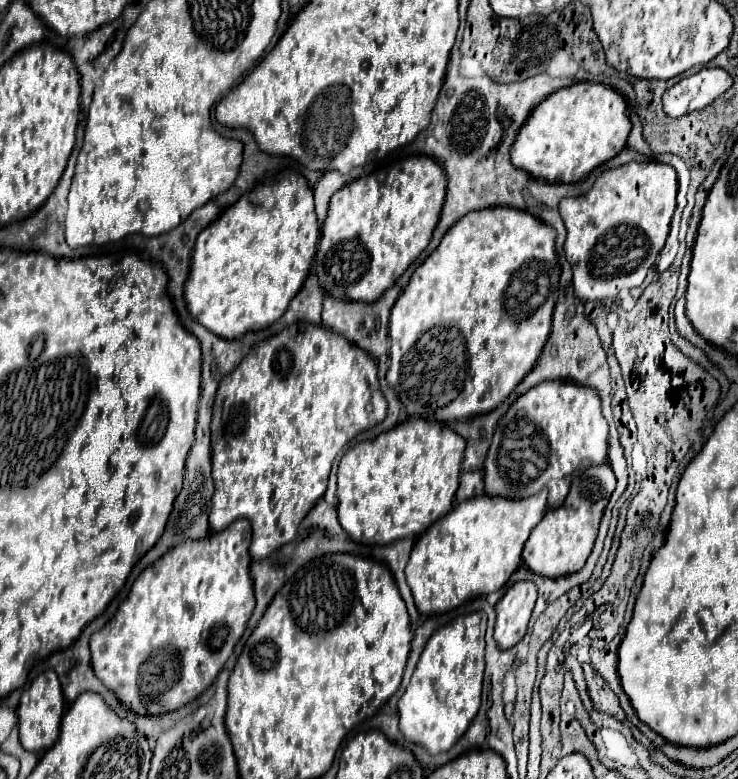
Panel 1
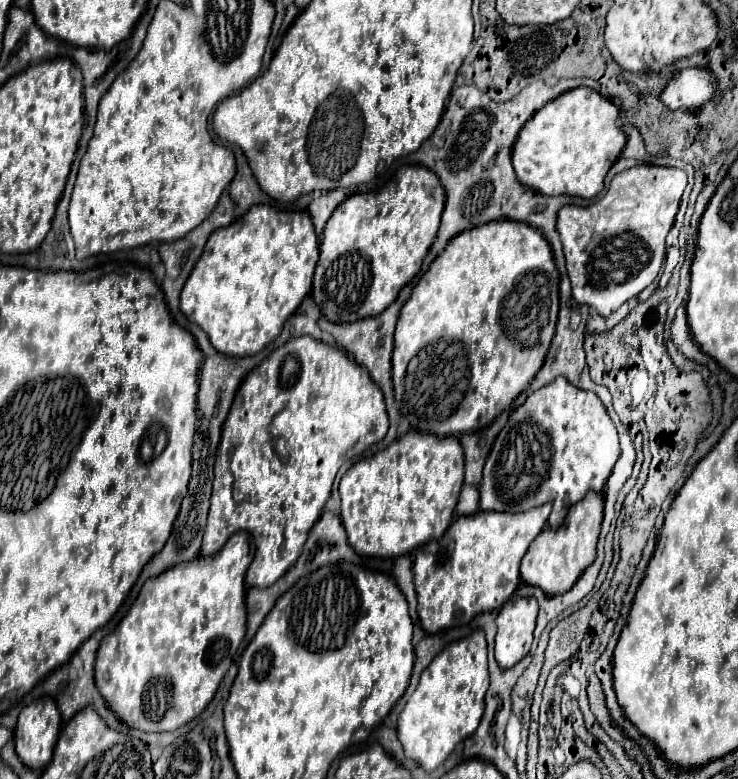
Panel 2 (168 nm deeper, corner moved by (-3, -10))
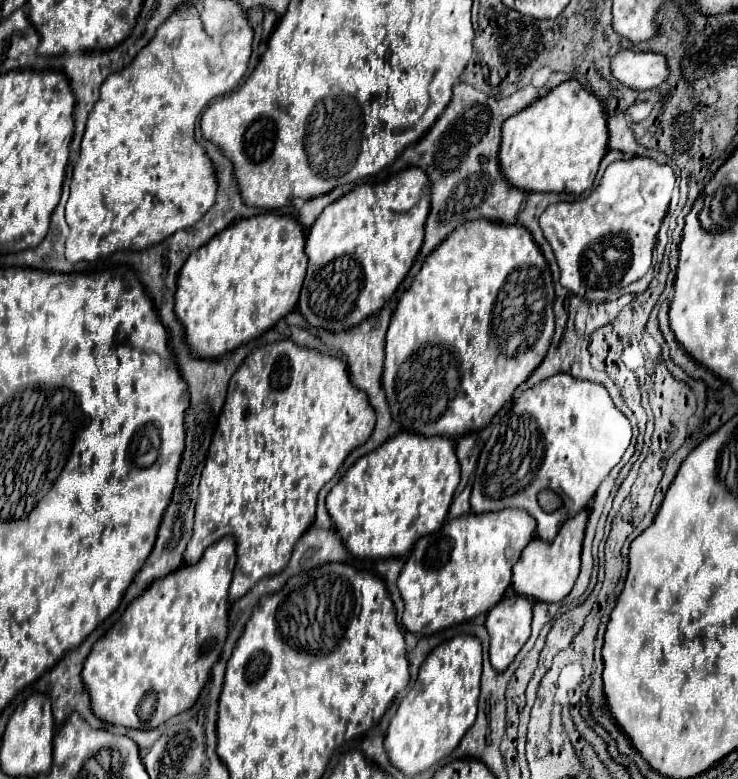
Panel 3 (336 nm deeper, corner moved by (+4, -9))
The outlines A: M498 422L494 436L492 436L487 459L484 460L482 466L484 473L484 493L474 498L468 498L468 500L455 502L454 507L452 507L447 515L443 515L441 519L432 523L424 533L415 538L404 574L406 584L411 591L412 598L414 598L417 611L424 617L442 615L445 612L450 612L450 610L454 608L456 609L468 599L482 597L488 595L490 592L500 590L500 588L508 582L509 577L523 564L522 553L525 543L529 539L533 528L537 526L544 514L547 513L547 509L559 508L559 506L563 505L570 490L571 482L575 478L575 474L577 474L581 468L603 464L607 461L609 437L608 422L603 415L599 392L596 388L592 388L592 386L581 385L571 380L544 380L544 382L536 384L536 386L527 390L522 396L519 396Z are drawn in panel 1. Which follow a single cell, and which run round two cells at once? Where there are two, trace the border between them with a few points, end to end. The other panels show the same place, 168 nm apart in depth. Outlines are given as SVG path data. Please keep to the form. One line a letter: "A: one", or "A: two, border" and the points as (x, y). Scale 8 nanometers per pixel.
A: two, border (483, 493), (517, 498), (532, 495), (545, 488), (547, 490), (546, 502), (548, 507)

